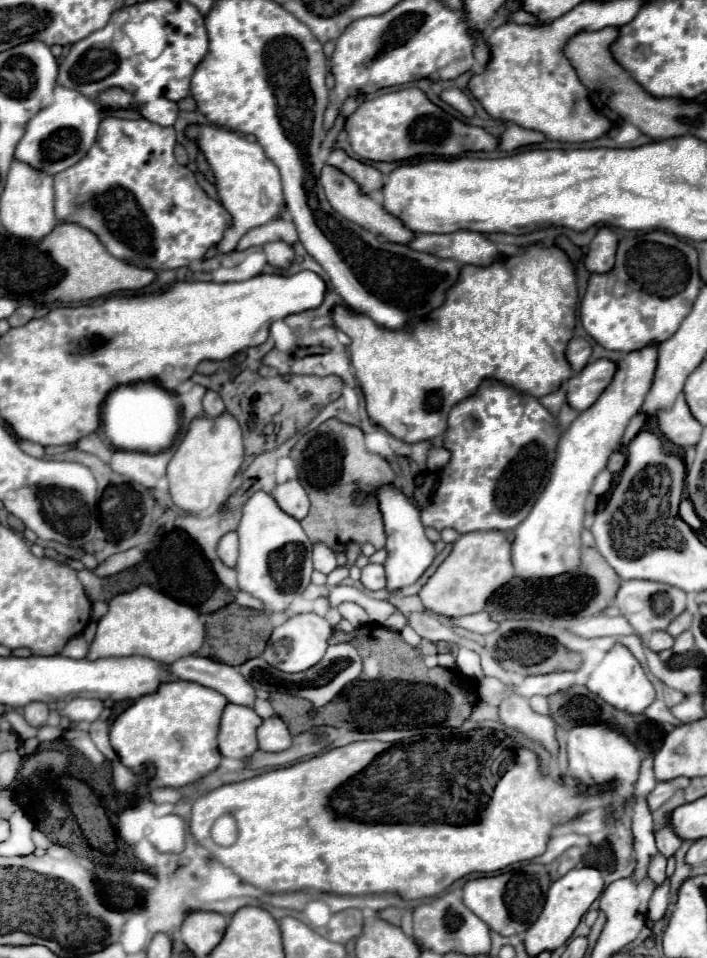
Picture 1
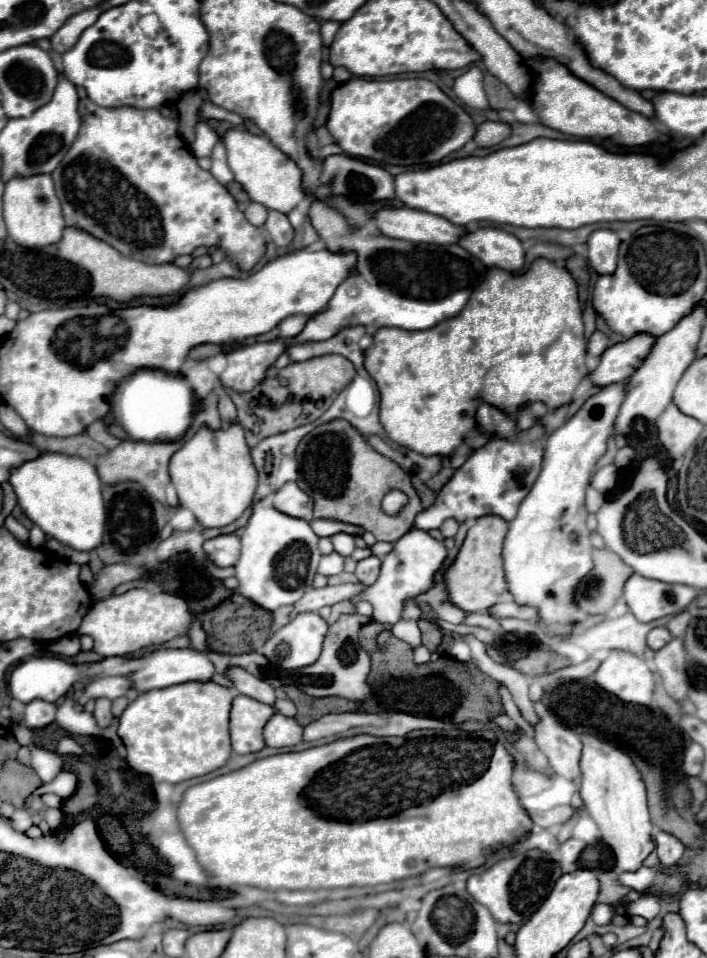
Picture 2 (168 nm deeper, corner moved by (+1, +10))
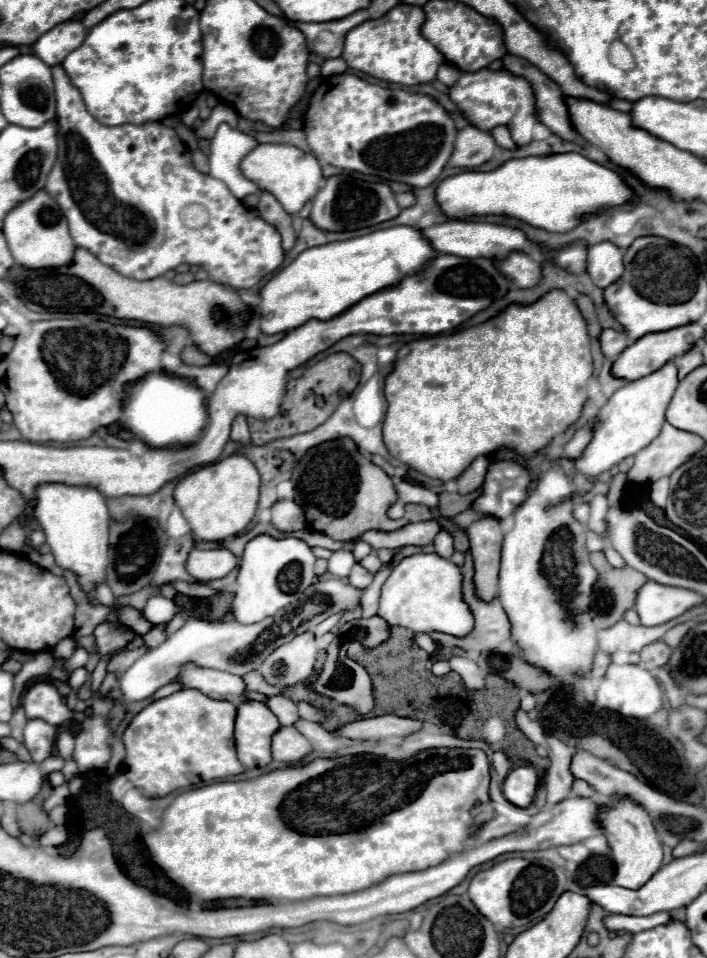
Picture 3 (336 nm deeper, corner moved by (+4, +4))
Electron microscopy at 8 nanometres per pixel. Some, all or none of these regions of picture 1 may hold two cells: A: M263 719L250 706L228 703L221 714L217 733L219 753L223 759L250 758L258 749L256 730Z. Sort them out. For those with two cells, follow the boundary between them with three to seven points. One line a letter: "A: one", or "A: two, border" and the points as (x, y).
A: one

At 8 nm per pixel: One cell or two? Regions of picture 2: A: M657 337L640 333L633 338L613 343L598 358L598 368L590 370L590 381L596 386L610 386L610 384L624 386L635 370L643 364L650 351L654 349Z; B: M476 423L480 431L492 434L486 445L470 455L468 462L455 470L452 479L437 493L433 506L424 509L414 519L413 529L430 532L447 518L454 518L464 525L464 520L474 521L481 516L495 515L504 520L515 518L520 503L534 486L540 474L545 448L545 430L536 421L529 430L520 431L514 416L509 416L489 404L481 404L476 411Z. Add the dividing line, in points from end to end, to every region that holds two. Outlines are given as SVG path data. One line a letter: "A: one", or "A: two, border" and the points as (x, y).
A: one
B: one

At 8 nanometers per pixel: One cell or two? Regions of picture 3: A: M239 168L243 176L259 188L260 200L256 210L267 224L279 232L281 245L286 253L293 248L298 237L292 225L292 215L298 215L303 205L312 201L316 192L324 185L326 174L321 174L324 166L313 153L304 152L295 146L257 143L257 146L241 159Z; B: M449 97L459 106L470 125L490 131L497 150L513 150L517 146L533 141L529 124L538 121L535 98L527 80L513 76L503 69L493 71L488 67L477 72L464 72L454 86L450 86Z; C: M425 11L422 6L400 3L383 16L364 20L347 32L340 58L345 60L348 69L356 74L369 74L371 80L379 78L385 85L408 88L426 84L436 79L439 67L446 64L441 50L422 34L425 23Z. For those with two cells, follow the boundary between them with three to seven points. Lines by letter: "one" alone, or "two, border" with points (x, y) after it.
A: two, border (260, 193), (262, 191), (270, 193), (291, 215)
B: two, border (489, 130), (494, 125), (503, 124), (509, 130), (512, 140), (517, 145)
C: one

